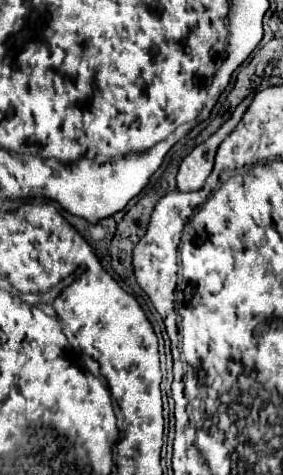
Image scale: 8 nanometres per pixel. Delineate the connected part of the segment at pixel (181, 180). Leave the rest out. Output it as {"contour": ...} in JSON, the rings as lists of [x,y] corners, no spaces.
{"contour":[[[255,93],[245,97],[241,101],[241,105],[233,111],[229,121],[223,127],[219,127],[219,131],[213,133],[205,143],[197,145],[181,161],[181,167],[179,167],[179,173],[177,173],[177,189],[179,191],[199,191],[205,185],[205,179],[209,177],[209,173],[213,169],[213,159],[215,159],[215,153],[217,153],[217,147],[223,143],[225,137],[229,137],[235,131],[237,123],[243,119],[243,113],[251,105],[253,97],[255,97]]]}

